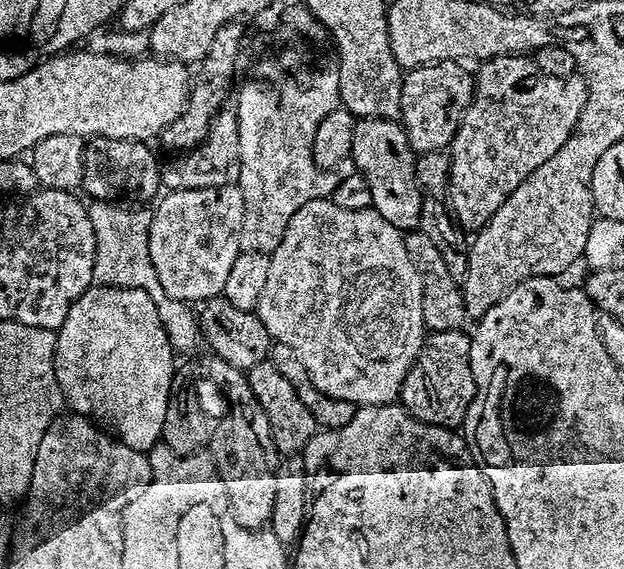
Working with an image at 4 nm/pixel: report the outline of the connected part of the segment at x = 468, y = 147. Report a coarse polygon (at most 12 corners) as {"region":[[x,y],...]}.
{"region":[[524,54],[474,76],[450,152],[512,152],[521,184],[572,137],[580,74]]}

